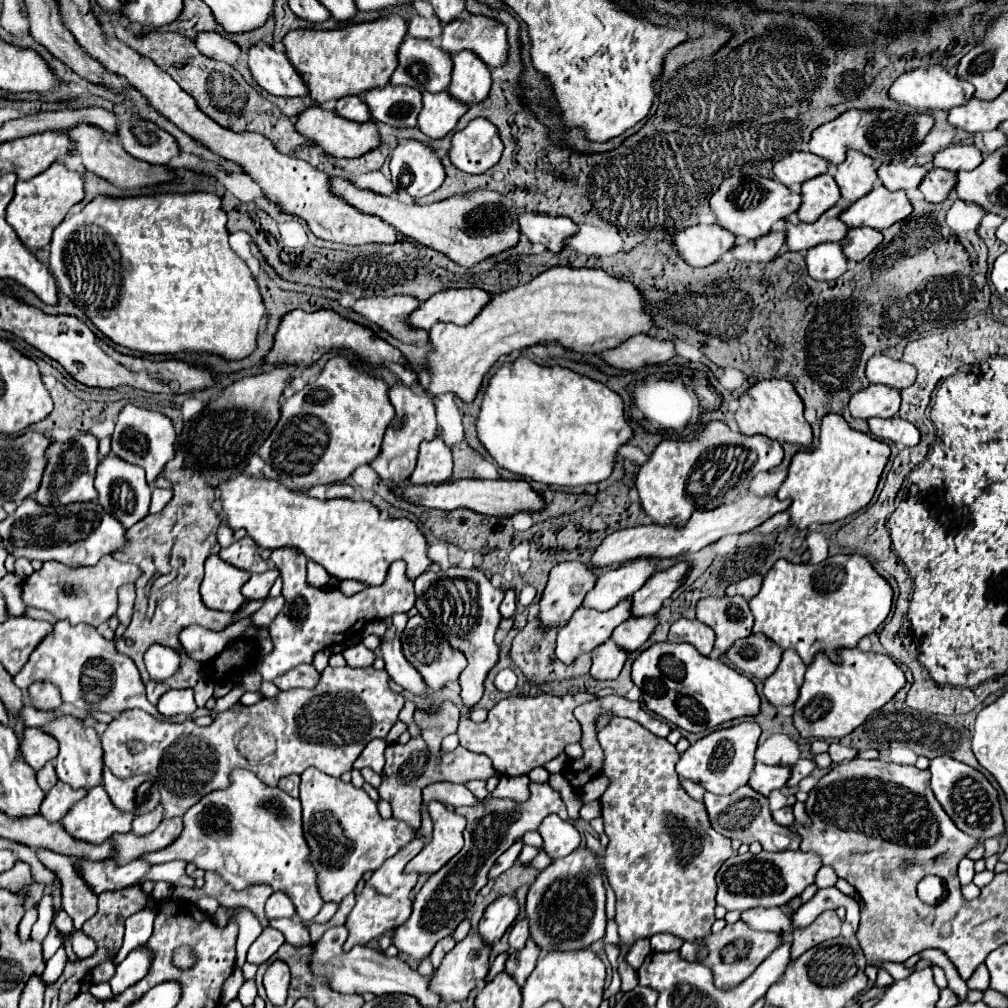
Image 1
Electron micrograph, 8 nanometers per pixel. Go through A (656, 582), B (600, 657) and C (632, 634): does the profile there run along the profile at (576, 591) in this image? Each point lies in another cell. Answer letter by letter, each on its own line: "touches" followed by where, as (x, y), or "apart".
A: apart
B: apart
C: apart

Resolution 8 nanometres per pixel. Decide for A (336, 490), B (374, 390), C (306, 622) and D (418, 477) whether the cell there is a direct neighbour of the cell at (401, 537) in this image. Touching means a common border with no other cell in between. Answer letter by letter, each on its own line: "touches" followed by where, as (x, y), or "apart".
A: touches (339, 497)
B: touches (288, 486)
C: touches (387, 571)
D: apart

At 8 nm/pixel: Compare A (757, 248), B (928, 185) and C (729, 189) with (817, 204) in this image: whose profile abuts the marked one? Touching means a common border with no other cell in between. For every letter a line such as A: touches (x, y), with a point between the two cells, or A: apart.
A: apart
B: apart
C: touches (800, 202)

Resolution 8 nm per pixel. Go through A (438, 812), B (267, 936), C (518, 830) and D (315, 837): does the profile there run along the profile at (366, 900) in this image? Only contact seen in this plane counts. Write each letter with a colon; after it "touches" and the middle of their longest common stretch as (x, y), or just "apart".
A: touches (410, 860)
B: apart
C: touches (408, 918)
D: touches (395, 853)

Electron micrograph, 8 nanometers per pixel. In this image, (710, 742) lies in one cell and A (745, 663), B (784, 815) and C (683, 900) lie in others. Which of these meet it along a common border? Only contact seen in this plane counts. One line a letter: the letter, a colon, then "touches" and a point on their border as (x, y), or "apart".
A: apart
B: apart
C: touches (675, 767)

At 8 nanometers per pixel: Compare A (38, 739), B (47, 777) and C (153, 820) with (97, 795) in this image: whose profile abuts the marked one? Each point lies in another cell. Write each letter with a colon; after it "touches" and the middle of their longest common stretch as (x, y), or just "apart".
A: apart
B: apart
C: touches (131, 823)

